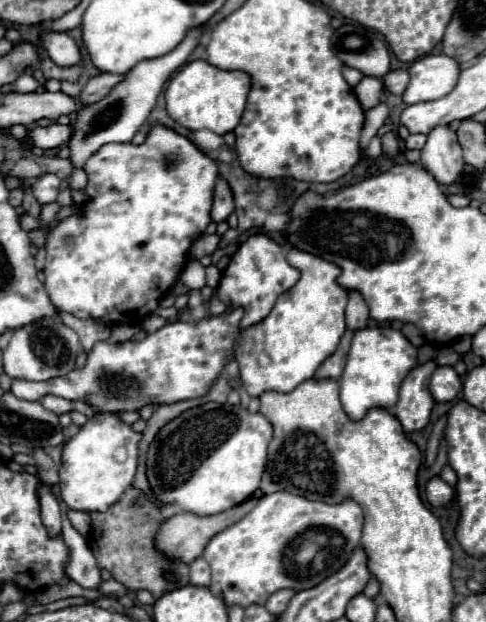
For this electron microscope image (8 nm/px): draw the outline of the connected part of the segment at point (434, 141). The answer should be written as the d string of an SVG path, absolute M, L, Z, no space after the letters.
M449 125L435 127L421 149L421 165L443 185L449 185L463 171L463 149Z

